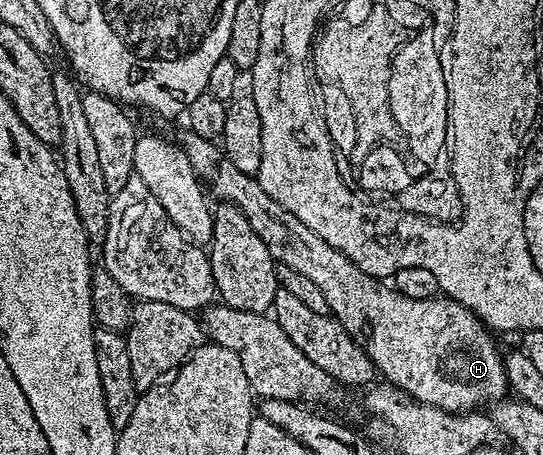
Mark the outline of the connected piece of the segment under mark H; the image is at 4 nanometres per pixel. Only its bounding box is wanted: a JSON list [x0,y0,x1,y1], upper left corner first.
[181,130,508,412]

